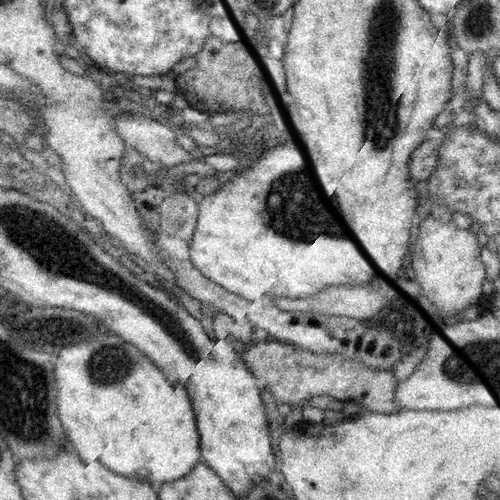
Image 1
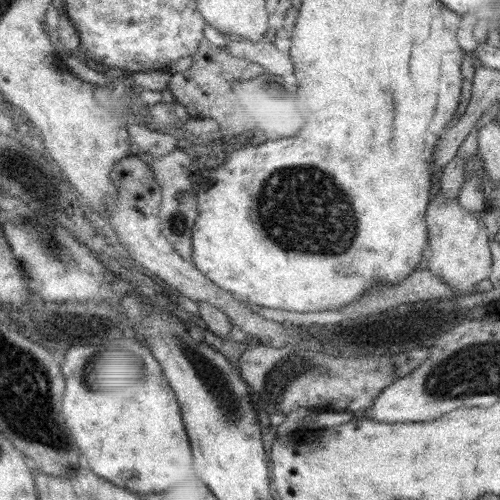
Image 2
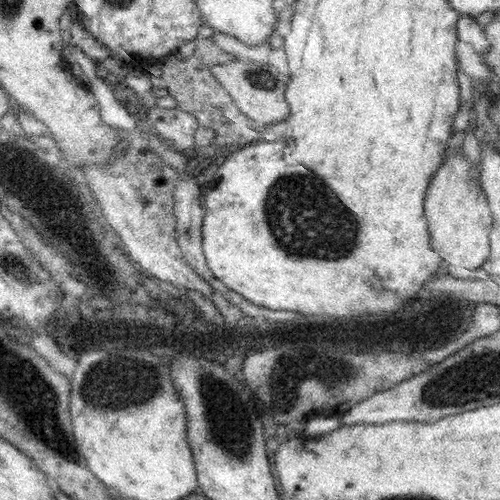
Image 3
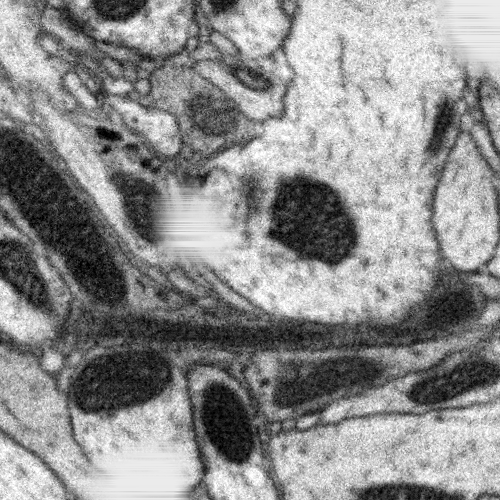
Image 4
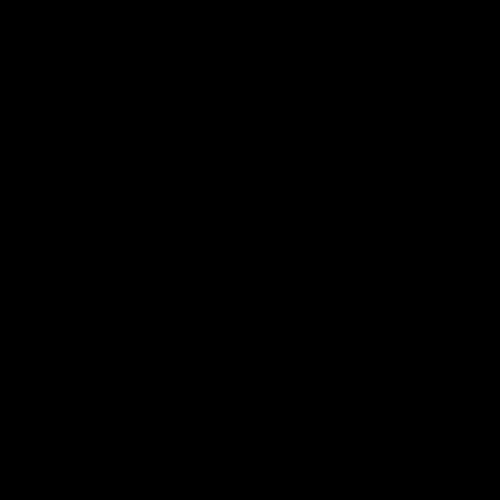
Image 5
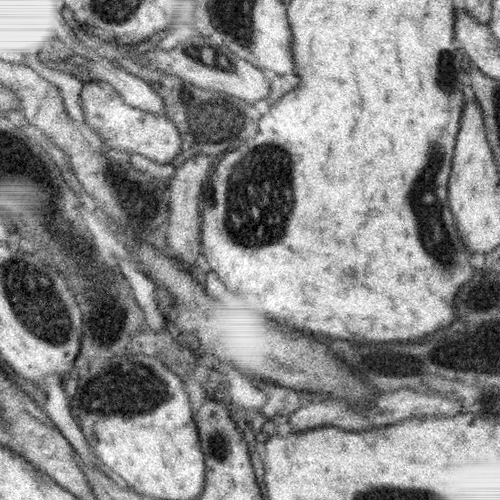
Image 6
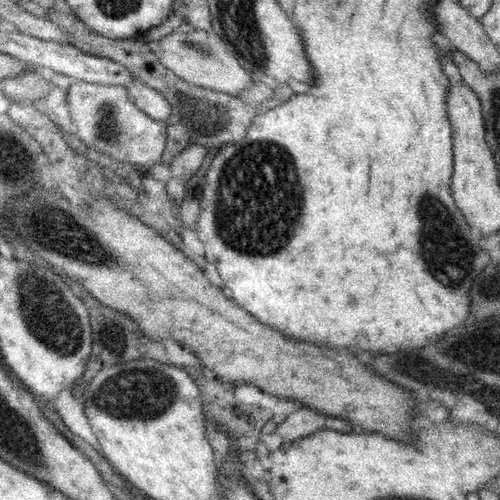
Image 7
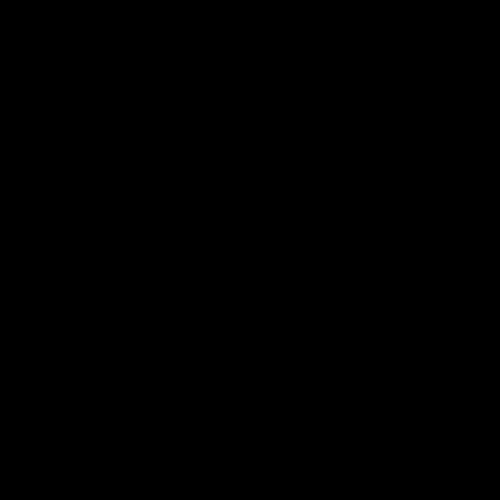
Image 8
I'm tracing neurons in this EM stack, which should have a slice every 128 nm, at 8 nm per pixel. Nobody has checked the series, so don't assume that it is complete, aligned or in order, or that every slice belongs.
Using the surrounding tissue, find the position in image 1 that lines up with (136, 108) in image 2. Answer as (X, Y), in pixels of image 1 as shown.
(138, 108)

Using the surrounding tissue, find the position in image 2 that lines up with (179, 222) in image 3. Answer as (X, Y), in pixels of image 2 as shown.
(169, 219)

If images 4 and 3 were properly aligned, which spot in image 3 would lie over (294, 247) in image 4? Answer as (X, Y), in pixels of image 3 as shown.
(295, 249)

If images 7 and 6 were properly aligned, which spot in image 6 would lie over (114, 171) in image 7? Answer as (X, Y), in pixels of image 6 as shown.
(122, 175)

